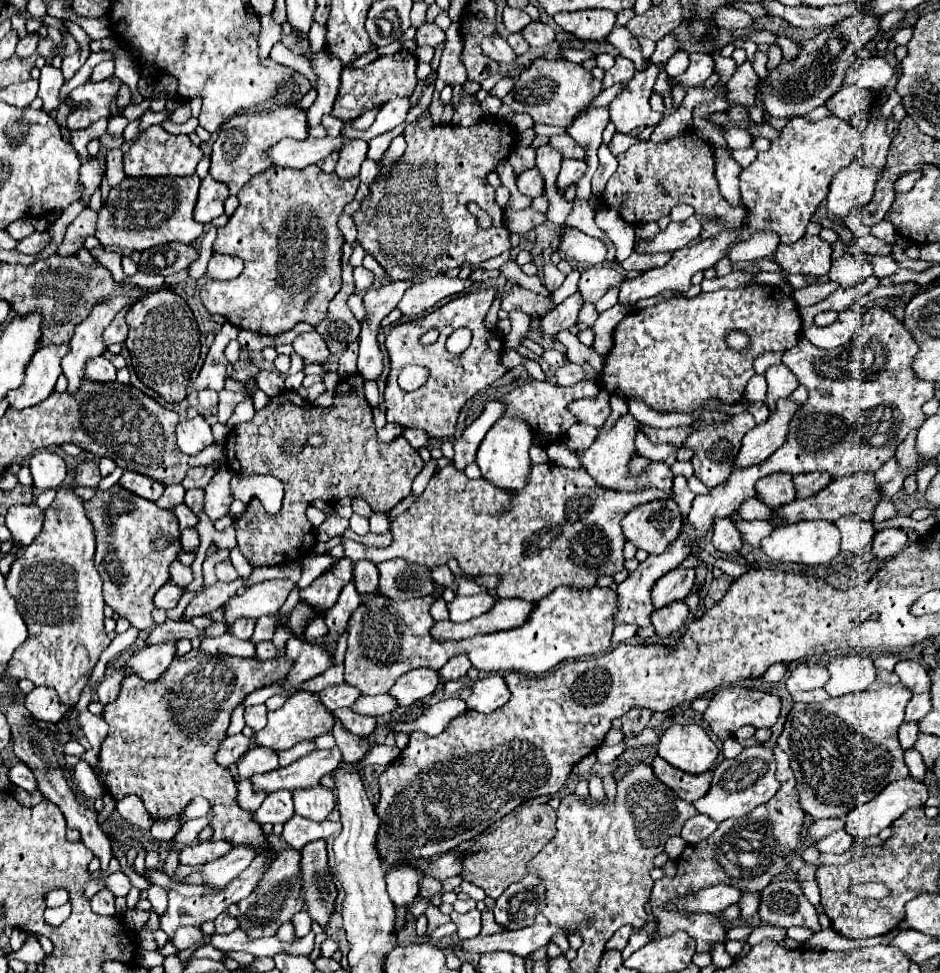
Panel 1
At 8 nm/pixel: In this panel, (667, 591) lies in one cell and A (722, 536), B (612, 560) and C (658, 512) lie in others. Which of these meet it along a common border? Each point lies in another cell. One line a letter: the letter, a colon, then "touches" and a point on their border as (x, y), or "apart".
A: apart
B: apart
C: apart

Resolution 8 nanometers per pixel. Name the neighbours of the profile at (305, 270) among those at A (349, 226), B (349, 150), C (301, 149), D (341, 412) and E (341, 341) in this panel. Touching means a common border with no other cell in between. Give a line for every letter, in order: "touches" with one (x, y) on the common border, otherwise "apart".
A: touches (340, 229)
B: touches (344, 178)
C: touches (293, 168)
D: apart
E: touches (334, 295)

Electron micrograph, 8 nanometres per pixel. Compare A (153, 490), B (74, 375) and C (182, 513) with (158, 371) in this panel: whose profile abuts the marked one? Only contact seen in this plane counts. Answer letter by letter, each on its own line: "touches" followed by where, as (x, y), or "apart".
A: apart
B: touches (140, 298)
C: apart

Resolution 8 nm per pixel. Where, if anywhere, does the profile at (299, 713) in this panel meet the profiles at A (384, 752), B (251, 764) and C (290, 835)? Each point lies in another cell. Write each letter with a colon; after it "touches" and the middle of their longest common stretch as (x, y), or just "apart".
A: apart
B: touches (265, 746)
C: apart

